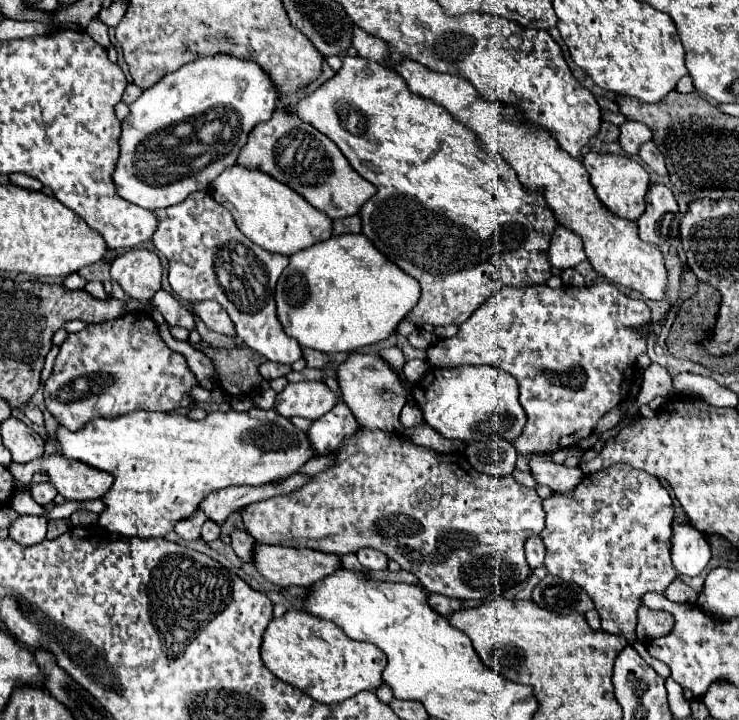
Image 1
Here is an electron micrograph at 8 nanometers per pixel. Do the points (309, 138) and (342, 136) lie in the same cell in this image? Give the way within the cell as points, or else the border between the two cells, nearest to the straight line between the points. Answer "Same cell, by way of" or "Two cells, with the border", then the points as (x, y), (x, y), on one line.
Two cells, with the border (293, 109), (304, 122), (309, 122), (315, 129), (319, 129), (321, 133), (329, 137), (349, 160), (351, 167), (361, 177), (364, 177), (371, 183)

